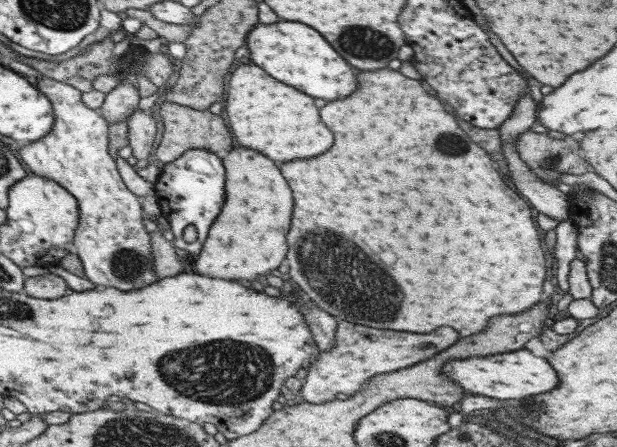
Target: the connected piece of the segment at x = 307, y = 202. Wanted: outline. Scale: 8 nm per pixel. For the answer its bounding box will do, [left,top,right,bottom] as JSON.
[280,67,545,337]

